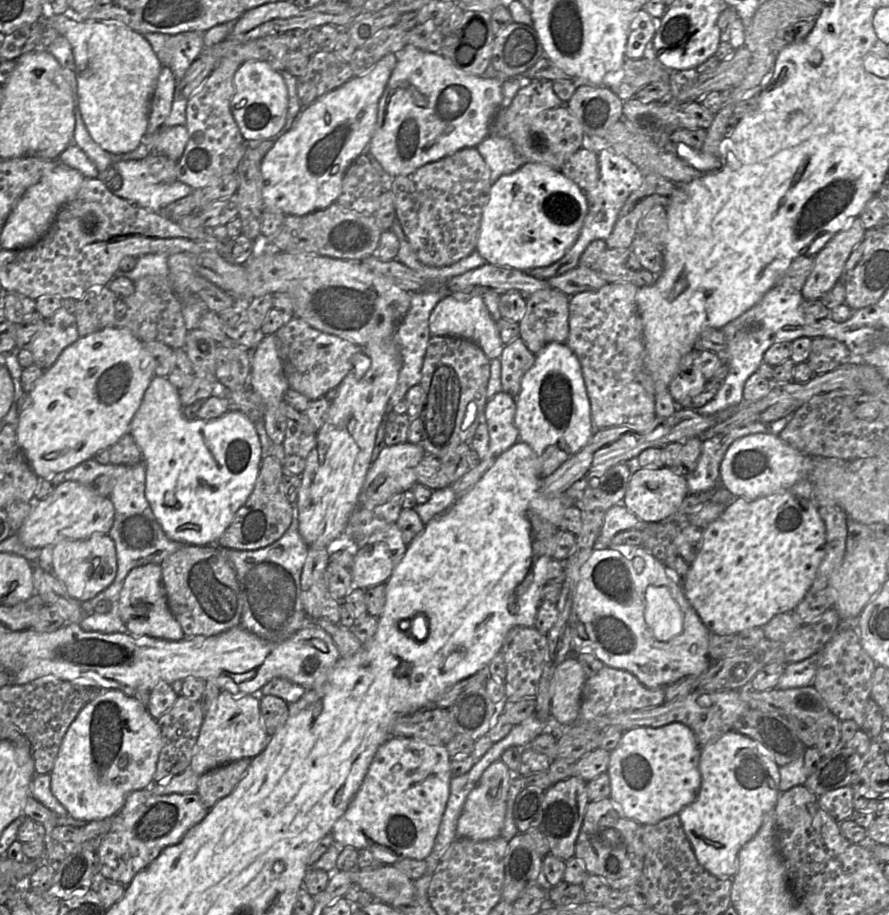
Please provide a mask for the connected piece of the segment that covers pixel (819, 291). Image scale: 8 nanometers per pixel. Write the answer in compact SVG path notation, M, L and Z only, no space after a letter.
M856 217L814 257L813 269L801 290L805 300L820 299L833 288L842 277L846 261L865 232L860 217Z

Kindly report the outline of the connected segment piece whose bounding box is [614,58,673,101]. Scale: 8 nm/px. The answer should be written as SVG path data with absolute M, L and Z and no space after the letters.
M626 59L619 73L615 94L623 101L631 99L643 87L658 81L669 81L671 70L657 59Z

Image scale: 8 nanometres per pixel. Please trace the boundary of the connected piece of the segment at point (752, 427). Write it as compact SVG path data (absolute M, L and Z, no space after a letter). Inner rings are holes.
M786 416L769 423L754 421L703 441L696 468L684 476L689 494L708 491L720 483L720 465L727 449L734 441L756 433L779 435L790 421L790 417Z

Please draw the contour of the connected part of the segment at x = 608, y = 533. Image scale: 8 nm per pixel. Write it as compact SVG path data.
M622 503L611 507L605 514L601 532L593 549L610 546L612 538L619 532L641 528L641 521Z

